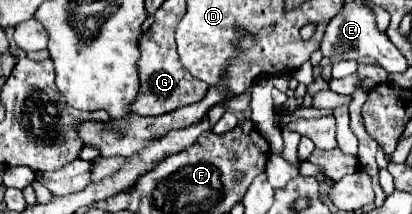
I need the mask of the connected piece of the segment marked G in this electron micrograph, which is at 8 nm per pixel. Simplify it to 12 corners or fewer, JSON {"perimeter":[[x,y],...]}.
{"perimeter":[[174,32],[140,40],[138,116],[200,102],[208,84],[178,62]]}

